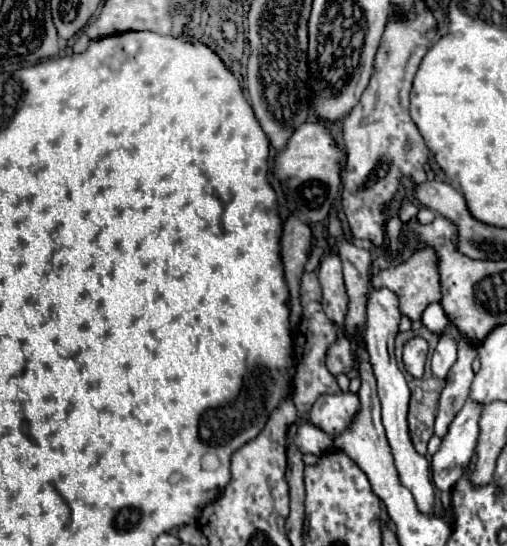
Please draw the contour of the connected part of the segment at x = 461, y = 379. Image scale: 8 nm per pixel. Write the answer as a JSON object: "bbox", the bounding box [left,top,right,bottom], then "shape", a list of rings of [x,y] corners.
{"bbox":[435,342,477,438],"shape":[[[469,342],[459,344],[459,358],[451,366],[451,374],[447,374],[447,386],[441,392],[439,400],[439,412],[435,420],[435,434],[443,438],[447,434],[447,426],[453,422],[455,414],[463,408],[465,400],[471,392],[473,382],[473,370],[471,364],[477,356],[477,350]]]}

